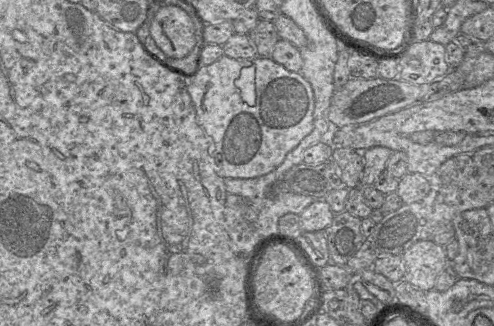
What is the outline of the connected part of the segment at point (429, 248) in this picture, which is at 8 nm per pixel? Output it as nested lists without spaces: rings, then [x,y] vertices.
[[[432,240],[414,243],[403,254],[404,280],[428,292],[434,290],[438,275],[448,265],[445,247]]]

